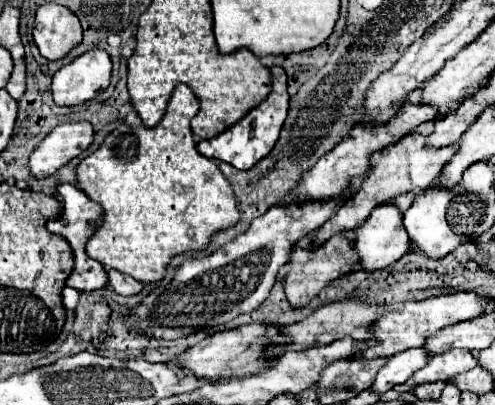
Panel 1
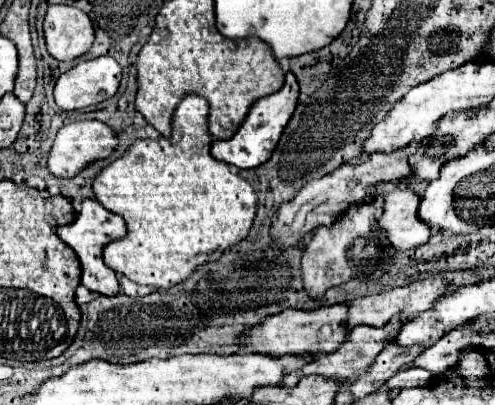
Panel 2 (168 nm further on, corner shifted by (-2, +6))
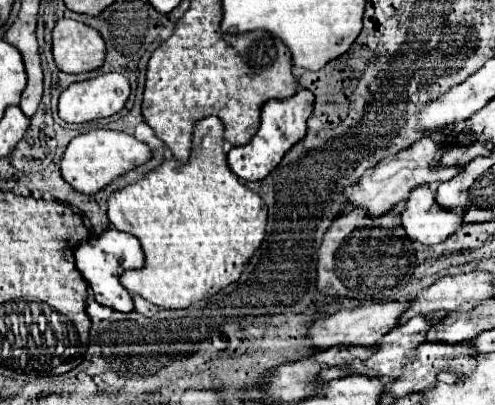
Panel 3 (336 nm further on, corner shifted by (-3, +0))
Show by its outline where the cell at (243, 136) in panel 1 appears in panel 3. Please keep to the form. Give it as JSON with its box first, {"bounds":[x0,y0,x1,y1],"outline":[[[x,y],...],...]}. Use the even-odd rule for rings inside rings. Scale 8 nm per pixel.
{"bounds":[227,90,313,180],"outline":[[[297,90],[287,100],[269,100],[261,110],[261,126],[257,134],[247,142],[245,146],[231,148],[227,154],[229,168],[233,174],[237,174],[243,180],[263,180],[283,158],[283,154],[303,138],[307,130],[307,118],[313,110],[313,94],[309,90]]]}

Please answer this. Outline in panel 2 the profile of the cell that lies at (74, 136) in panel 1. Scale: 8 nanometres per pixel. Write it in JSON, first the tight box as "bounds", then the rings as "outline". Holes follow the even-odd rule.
{"bounds":[48,120,118,178],"outline":[[[80,120],[80,122],[72,122],[68,126],[64,126],[56,140],[54,146],[50,150],[48,156],[48,170],[54,176],[62,176],[62,178],[74,178],[76,174],[80,174],[88,164],[96,162],[96,160],[104,160],[108,156],[112,156],[112,152],[118,148],[118,134],[104,122],[98,120]]]}

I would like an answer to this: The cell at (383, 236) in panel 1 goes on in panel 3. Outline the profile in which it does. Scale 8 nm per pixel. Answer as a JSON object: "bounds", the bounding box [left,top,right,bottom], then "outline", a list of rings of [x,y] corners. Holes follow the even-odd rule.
{"bounds":[401,186,461,246],"outline":[[[417,186],[409,192],[401,224],[411,242],[433,246],[451,236],[461,226],[461,218],[459,210],[437,208],[429,186]]]}

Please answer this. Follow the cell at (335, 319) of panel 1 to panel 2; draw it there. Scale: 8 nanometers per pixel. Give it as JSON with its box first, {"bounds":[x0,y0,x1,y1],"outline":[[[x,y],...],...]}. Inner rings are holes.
{"bounds":[348,274,456,330],"outline":[[[434,274],[434,276],[428,276],[420,282],[412,282],[408,286],[402,286],[402,288],[392,288],[388,292],[380,292],[380,294],[372,294],[372,296],[366,296],[366,298],[356,298],[354,302],[348,302],[348,308],[350,308],[350,314],[348,314],[348,330],[352,330],[354,326],[360,326],[360,324],[366,324],[366,326],[386,326],[390,322],[390,318],[398,312],[402,314],[418,314],[418,312],[424,312],[428,308],[432,308],[436,304],[436,300],[444,294],[450,294],[454,292],[456,288],[442,276],[442,274]]]}

